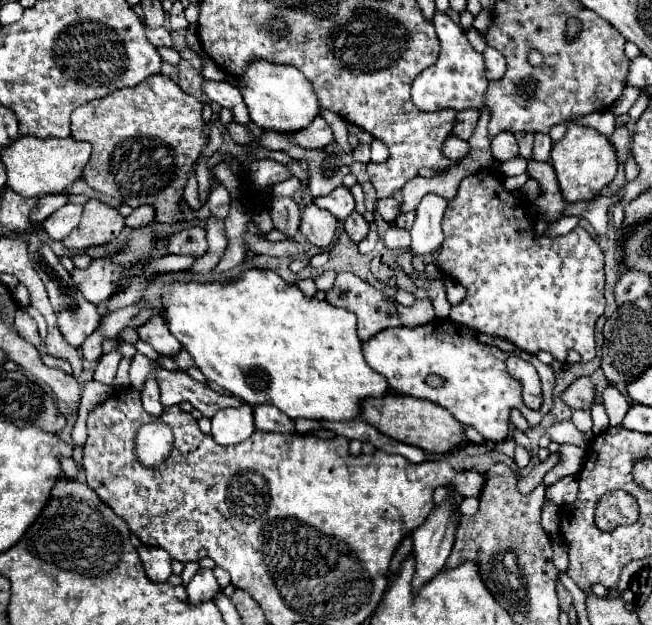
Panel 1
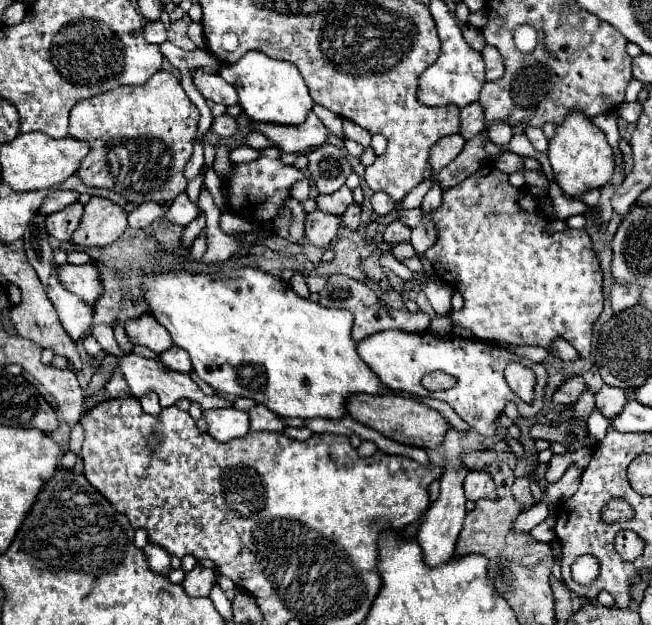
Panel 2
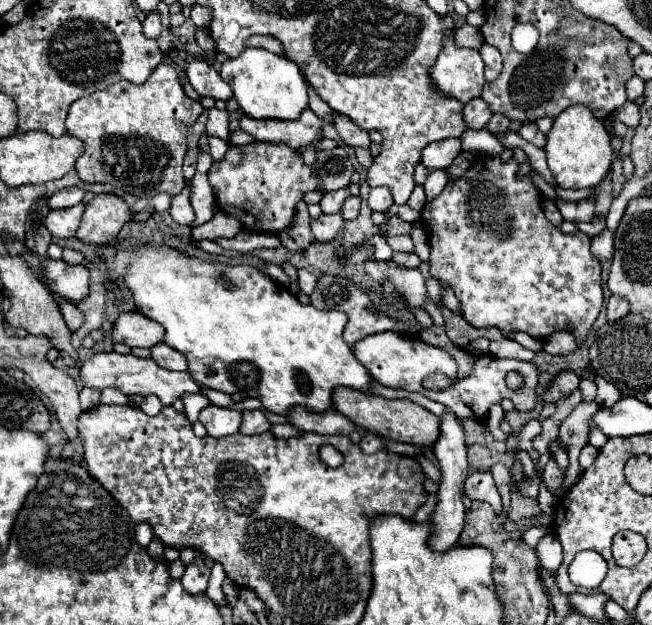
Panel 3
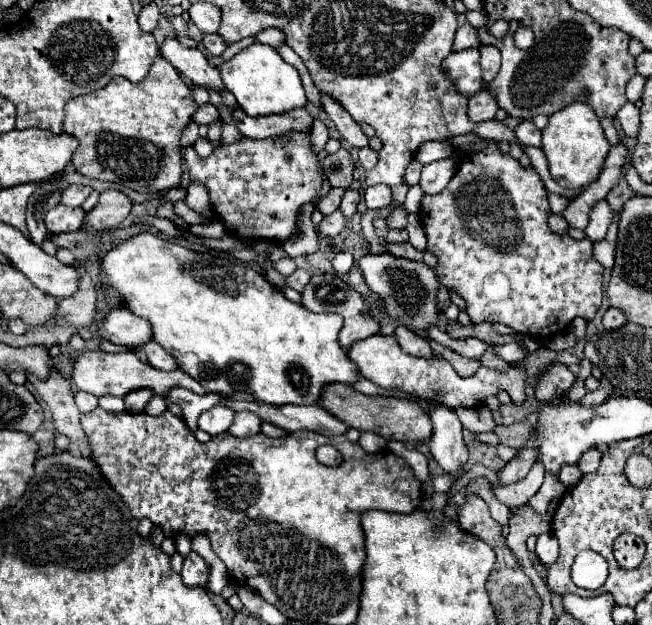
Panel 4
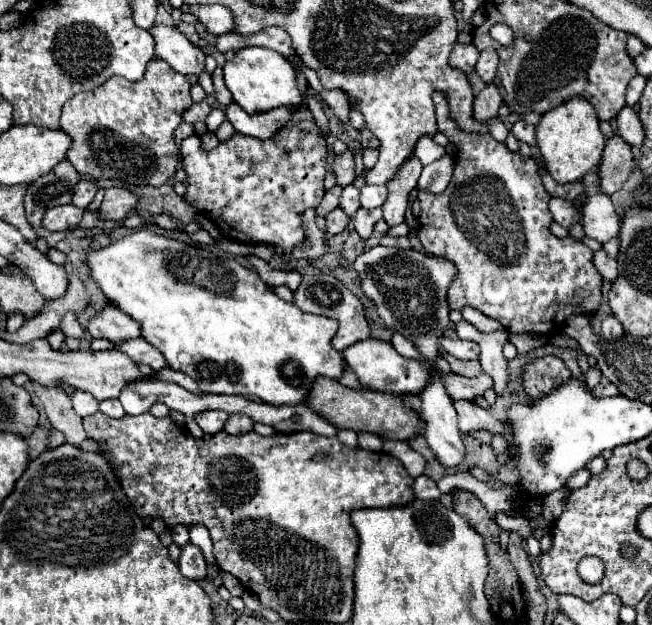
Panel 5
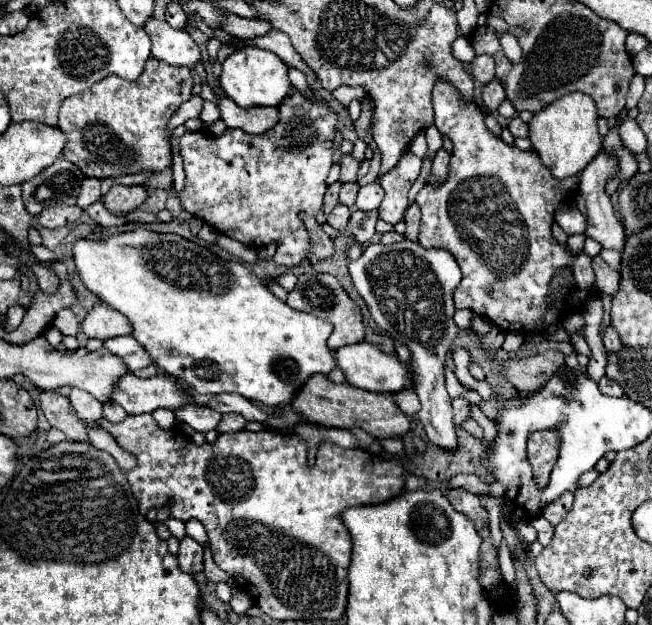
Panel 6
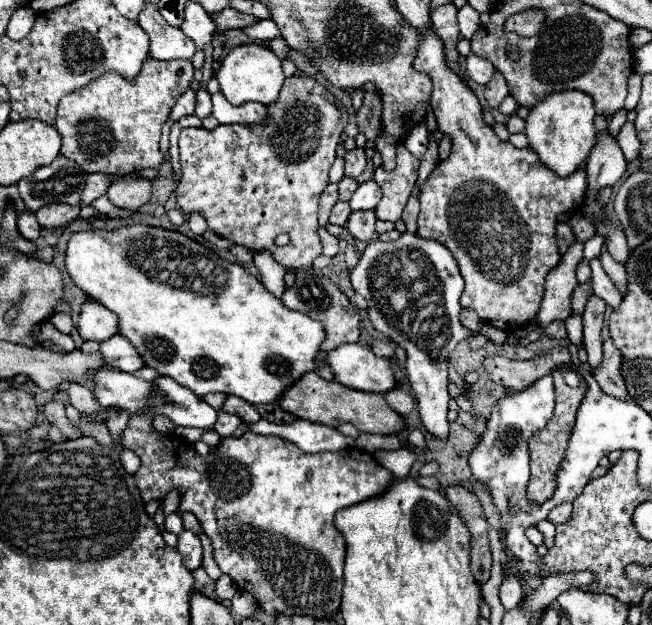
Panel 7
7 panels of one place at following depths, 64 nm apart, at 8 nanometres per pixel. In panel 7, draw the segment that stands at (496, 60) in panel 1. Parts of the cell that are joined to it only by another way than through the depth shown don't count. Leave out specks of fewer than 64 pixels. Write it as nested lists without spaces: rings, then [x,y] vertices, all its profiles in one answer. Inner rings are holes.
[[[468,54],[466,56],[466,74],[476,84],[488,84],[488,80],[494,74],[494,66],[488,60],[478,58],[476,54]]]

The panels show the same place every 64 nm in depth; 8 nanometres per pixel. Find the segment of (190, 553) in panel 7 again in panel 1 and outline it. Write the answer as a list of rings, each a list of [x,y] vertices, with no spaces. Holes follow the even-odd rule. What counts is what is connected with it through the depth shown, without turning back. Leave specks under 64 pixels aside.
[[[198,568],[194,578],[186,584],[186,592],[188,592],[188,600],[192,600],[192,604],[198,604],[204,600],[212,600],[216,592],[220,592],[220,586],[212,570]]]

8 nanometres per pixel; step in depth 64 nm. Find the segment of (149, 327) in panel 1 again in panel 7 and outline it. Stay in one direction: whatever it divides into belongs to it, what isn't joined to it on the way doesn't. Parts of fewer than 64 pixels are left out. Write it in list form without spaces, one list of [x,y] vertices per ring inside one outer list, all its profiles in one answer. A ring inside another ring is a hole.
[[[86,300],[80,308],[78,318],[78,334],[82,340],[102,342],[118,332],[116,314],[108,312],[108,308],[100,306],[94,300]]]

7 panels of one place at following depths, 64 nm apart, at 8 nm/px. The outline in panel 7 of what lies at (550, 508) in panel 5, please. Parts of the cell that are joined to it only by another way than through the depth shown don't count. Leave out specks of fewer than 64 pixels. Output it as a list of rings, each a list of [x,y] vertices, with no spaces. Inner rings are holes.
[[[560,504],[558,508],[554,508],[552,512],[550,512],[550,522],[554,522],[554,524],[564,524],[568,518],[570,518],[570,514],[572,514],[572,504]]]

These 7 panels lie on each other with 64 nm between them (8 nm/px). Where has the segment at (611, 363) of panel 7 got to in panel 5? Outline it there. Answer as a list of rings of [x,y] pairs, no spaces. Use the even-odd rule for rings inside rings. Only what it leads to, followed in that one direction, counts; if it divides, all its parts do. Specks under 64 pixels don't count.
[[[612,314],[602,320],[602,336],[606,340],[618,340],[622,334],[624,334],[624,330],[620,328],[620,322]],[[600,380],[600,384],[592,392],[596,396],[616,396],[618,394],[618,388],[612,382],[608,382],[608,380]]]

